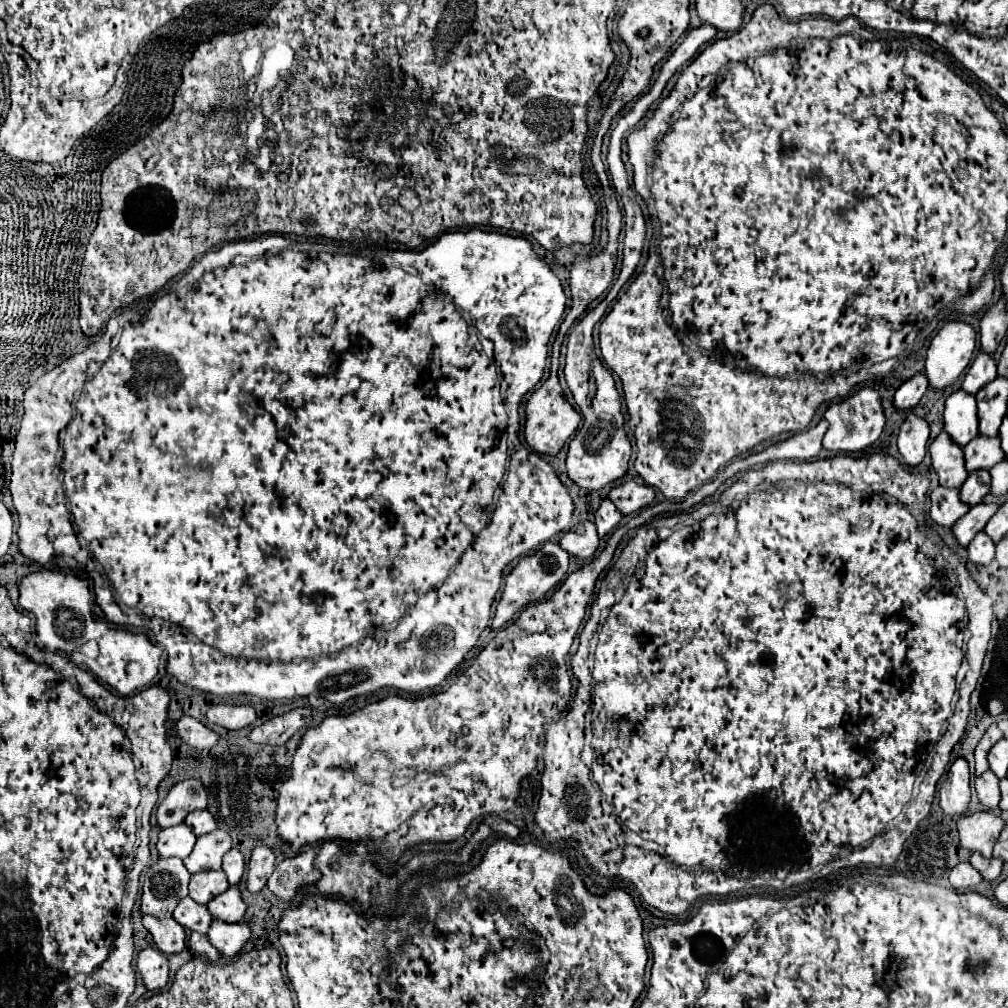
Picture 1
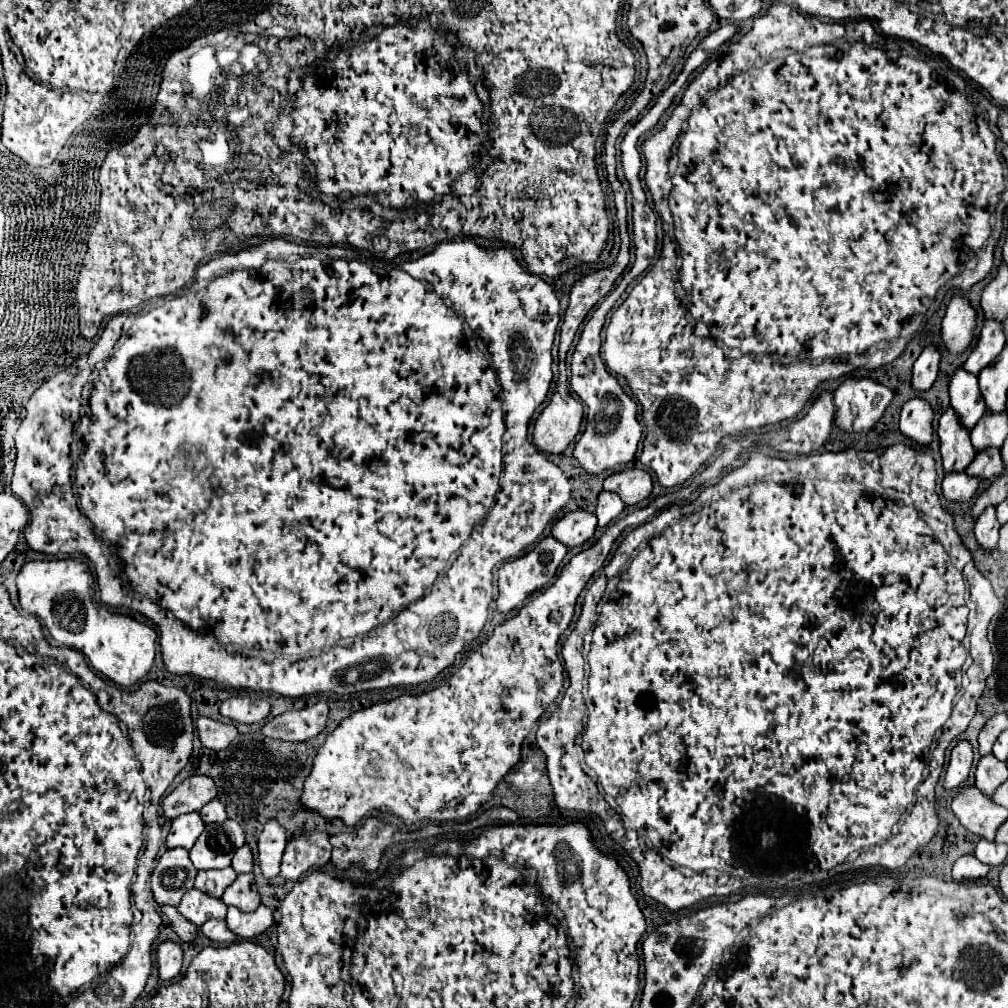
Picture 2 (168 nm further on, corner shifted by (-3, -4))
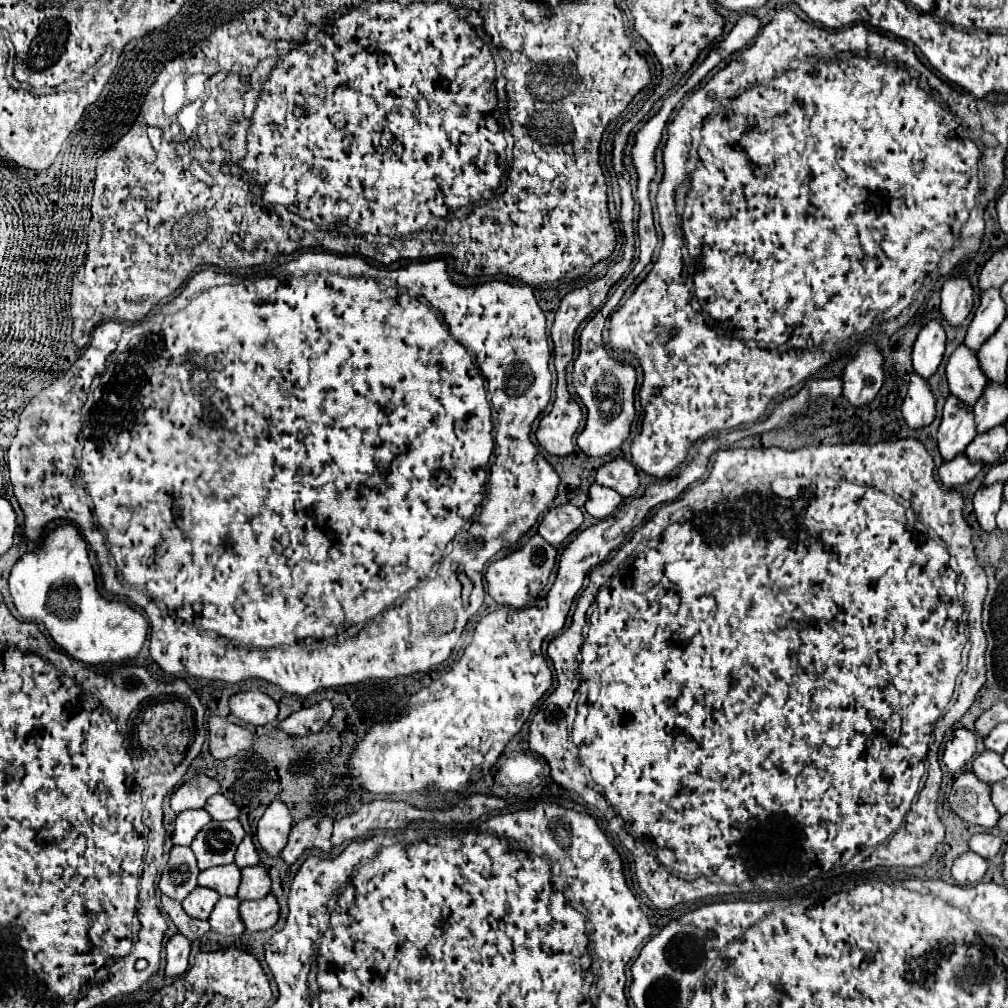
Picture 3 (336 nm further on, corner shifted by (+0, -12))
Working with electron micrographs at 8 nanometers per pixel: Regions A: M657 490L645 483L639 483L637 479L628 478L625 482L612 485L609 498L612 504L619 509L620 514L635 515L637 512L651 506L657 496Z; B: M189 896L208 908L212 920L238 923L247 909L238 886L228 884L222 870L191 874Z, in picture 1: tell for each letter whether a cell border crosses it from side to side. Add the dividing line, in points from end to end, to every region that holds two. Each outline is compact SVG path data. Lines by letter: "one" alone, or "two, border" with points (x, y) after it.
A: one
B: two, border (230, 886), (217, 895), (204, 905)

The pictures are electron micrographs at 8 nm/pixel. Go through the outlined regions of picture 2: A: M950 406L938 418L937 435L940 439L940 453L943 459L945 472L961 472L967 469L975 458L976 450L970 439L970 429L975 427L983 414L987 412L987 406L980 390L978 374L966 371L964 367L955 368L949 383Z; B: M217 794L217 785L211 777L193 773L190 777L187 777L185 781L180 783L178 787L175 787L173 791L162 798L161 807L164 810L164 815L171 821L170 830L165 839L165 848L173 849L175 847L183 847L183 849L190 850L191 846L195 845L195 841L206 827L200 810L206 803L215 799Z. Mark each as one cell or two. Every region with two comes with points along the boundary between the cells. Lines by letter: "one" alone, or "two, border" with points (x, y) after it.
A: two, border (950, 406), (959, 416), (960, 422), (969, 430)
B: two, border (199, 811), (195, 810), (179, 814), (171, 821)

